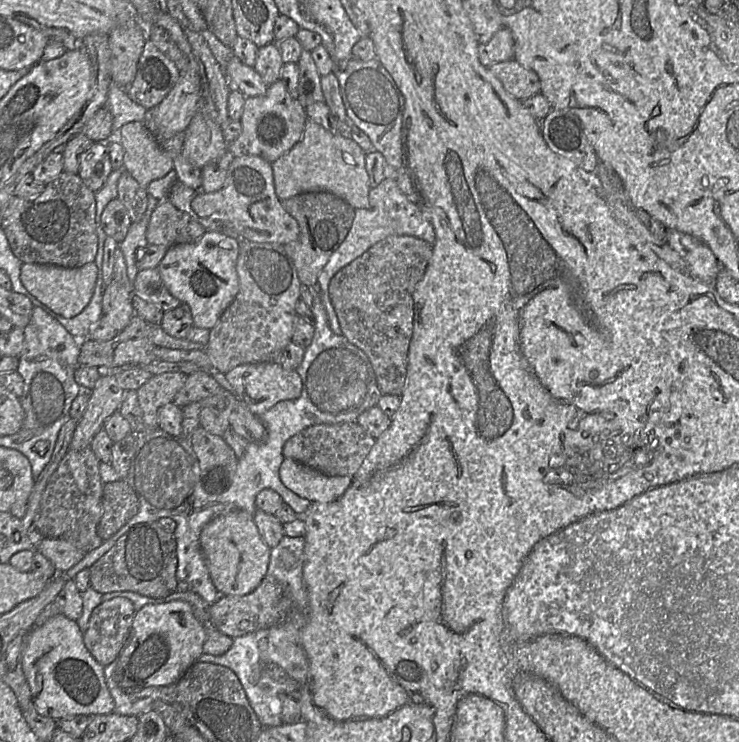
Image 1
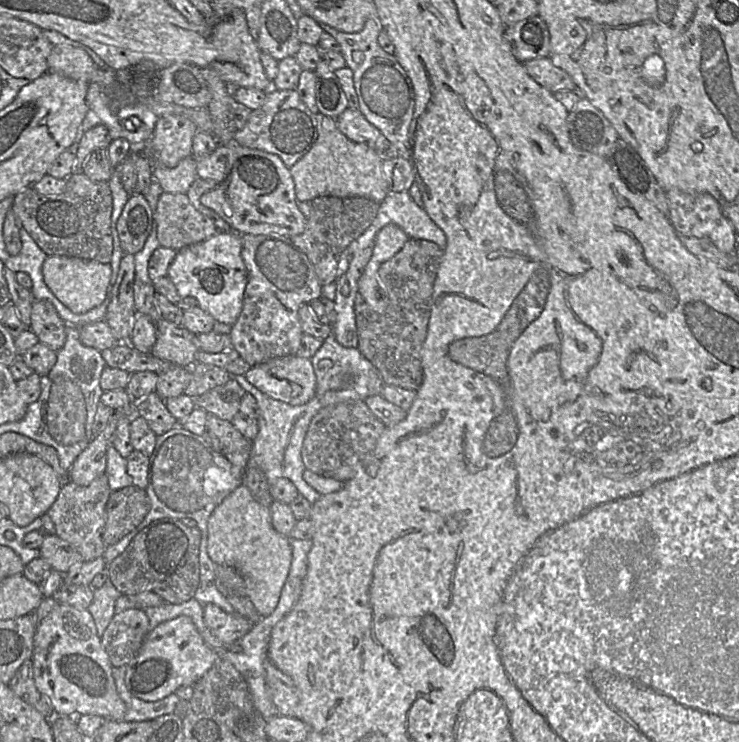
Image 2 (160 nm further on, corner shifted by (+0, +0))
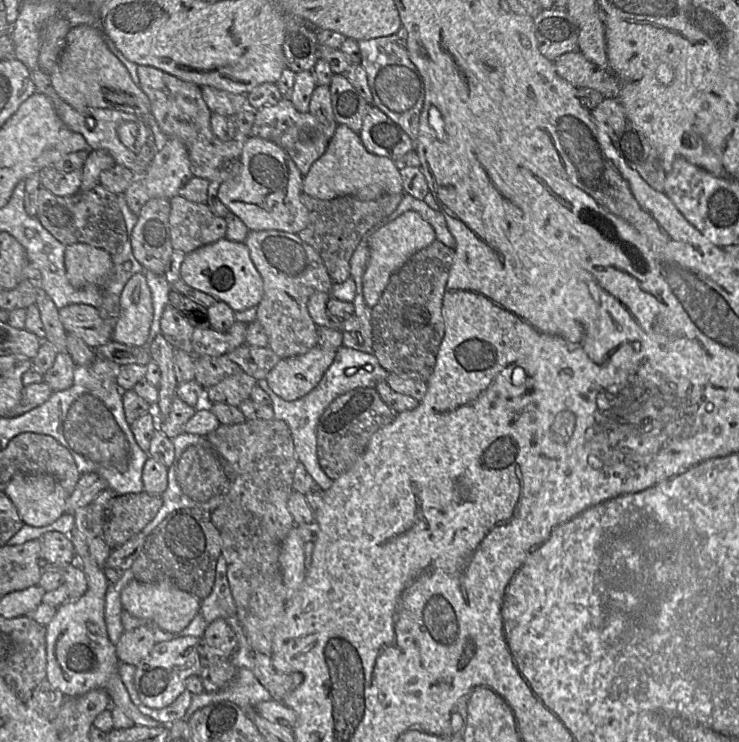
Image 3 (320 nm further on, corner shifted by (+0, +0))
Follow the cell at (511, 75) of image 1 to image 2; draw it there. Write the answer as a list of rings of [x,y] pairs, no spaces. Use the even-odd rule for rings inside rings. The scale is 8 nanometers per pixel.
[[[549,57],[529,60],[524,65],[528,74],[552,93],[577,88],[570,75],[556,66]]]

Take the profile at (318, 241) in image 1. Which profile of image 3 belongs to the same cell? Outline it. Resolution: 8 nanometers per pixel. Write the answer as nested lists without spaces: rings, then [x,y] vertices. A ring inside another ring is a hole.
[[[302,192],[301,201],[309,212],[309,223],[297,235],[319,253],[333,283],[343,283],[350,277],[350,258],[363,235],[390,215],[401,202],[403,195],[404,192],[383,194],[372,200],[359,200],[353,196],[322,200]]]

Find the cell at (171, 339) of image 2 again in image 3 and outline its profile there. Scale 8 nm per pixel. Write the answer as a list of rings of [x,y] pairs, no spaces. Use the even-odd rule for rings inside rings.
[[[235,322],[225,330],[214,330],[212,328],[195,328],[191,343],[192,355],[220,356],[227,354],[237,347],[244,345],[248,324]]]

